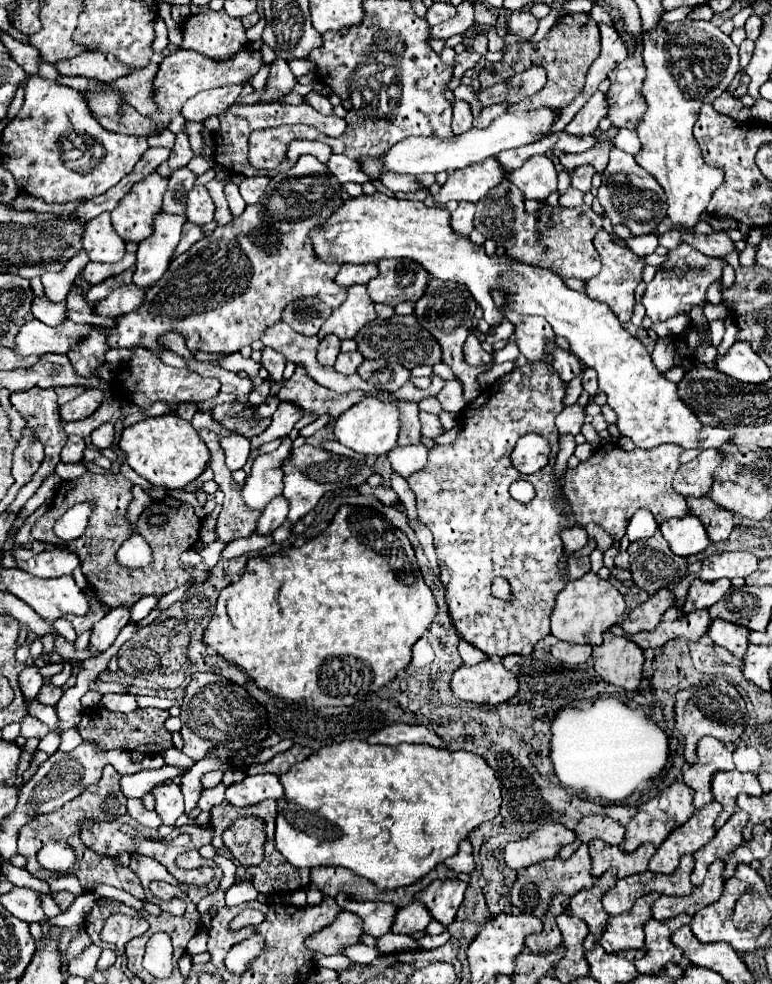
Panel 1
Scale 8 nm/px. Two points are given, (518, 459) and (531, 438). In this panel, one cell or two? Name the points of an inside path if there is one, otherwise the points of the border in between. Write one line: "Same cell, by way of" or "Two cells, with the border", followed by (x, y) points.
Same cell, by way of (523, 449)

